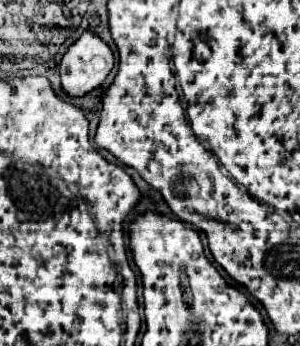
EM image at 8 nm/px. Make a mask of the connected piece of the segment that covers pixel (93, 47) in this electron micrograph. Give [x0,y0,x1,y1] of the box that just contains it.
[61,28,113,96]

